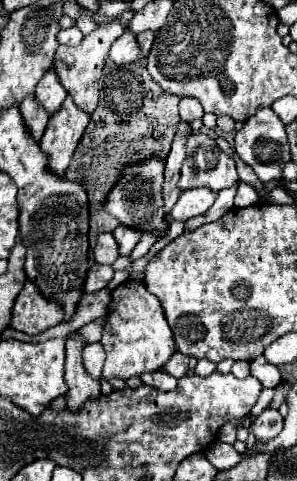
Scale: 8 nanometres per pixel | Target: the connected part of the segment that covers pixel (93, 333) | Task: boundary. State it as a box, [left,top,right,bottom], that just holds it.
[78,316,106,344]

